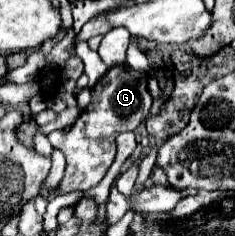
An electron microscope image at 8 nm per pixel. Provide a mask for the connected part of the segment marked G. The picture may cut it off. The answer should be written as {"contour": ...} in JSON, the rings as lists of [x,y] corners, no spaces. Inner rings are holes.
{"contour":[[[129,65],[111,67],[91,89],[91,95],[91,105],[81,111],[69,133],[51,131],[47,135],[51,145],[59,147],[67,159],[65,177],[59,183],[61,195],[75,189],[87,191],[95,187],[105,177],[115,159],[115,135],[137,129],[147,119],[153,103],[147,93],[147,75],[143,71],[131,69]]]}

